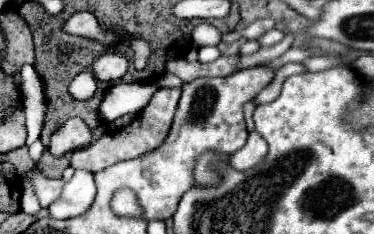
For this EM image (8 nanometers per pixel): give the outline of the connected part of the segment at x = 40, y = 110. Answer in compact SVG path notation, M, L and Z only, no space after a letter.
M33 66L21 68L21 98L27 114L27 132L29 132L27 146L31 146L35 140L39 140L39 132L43 128L43 118L47 110L43 84Z

